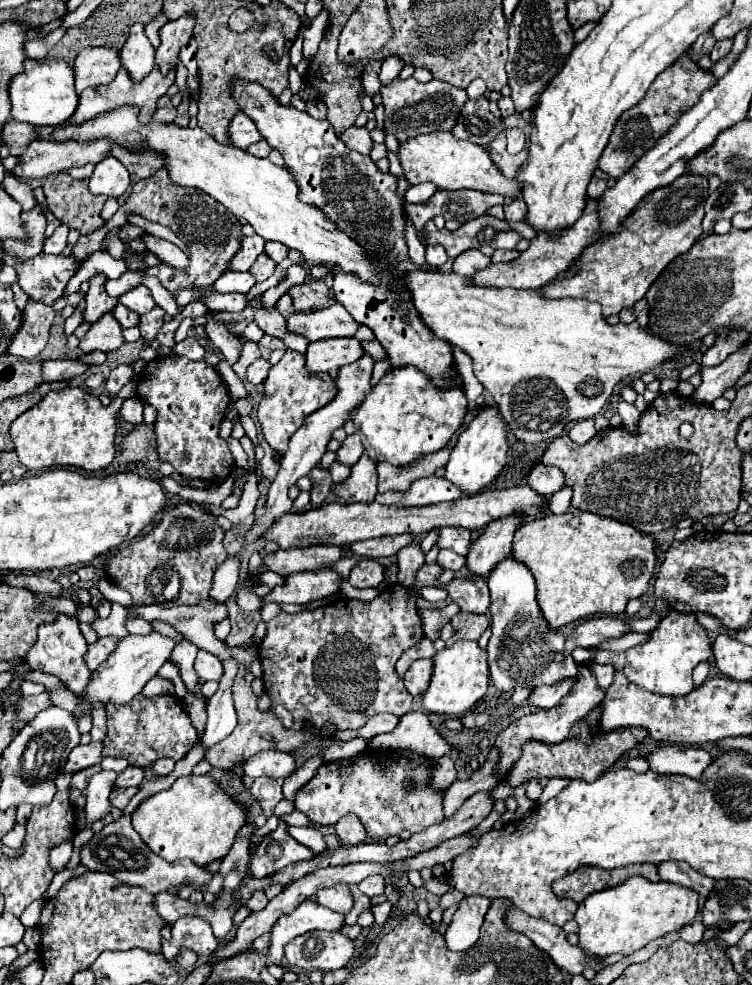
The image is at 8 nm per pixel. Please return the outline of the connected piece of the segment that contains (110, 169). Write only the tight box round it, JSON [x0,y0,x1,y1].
[89,157,131,197]

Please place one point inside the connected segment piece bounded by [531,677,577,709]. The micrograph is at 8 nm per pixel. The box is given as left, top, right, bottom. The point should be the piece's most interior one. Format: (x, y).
(545, 696)

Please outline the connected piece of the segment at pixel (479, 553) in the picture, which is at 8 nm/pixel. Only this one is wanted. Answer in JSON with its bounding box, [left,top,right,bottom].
[467,519,521,577]

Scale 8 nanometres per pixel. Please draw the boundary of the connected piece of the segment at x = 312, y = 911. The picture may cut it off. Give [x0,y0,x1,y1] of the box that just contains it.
[267,899,343,965]

